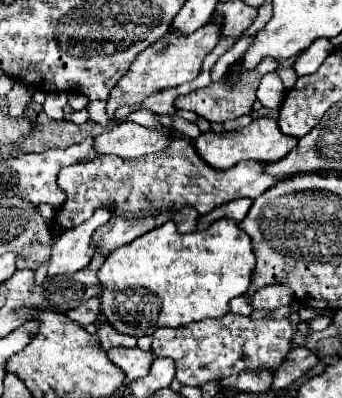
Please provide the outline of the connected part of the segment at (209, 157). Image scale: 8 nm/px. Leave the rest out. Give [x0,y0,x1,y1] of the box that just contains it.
[195,118,299,170]

